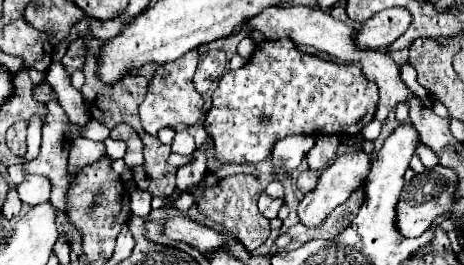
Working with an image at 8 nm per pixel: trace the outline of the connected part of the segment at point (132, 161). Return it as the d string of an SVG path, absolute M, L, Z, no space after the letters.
M118 125L112 129L112 139L122 139L126 141L126 145L130 147L130 157L126 161L126 165L132 169L136 165L142 163L142 141L138 137L138 133L130 127L130 125Z

